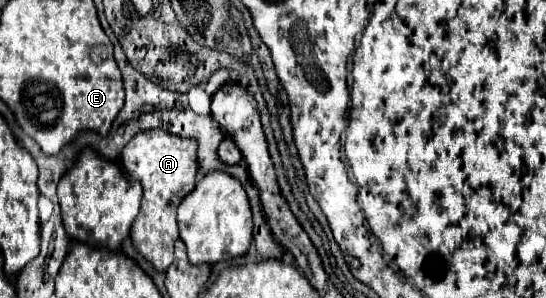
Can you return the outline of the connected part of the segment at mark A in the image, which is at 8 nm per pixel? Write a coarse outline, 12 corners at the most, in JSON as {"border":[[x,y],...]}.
{"border":[[136,134],[122,170],[144,196],[132,246],[174,262],[176,208],[196,186],[194,140]]}

